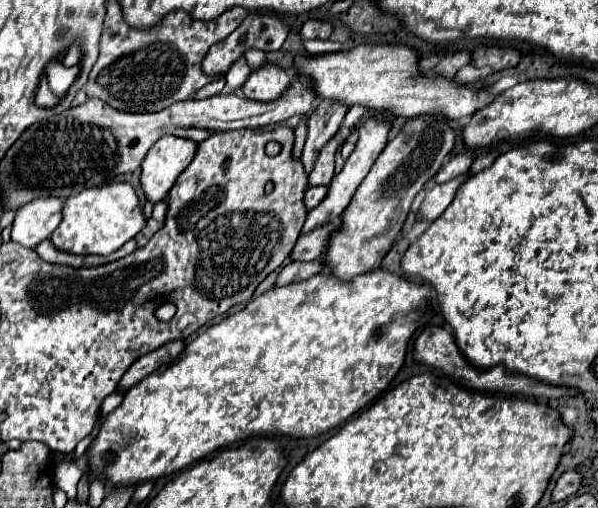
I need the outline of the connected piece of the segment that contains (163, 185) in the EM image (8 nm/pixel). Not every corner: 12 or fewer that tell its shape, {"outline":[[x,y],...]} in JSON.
{"outline":[[162,136],[142,162],[156,204],[192,162],[198,142]]}

